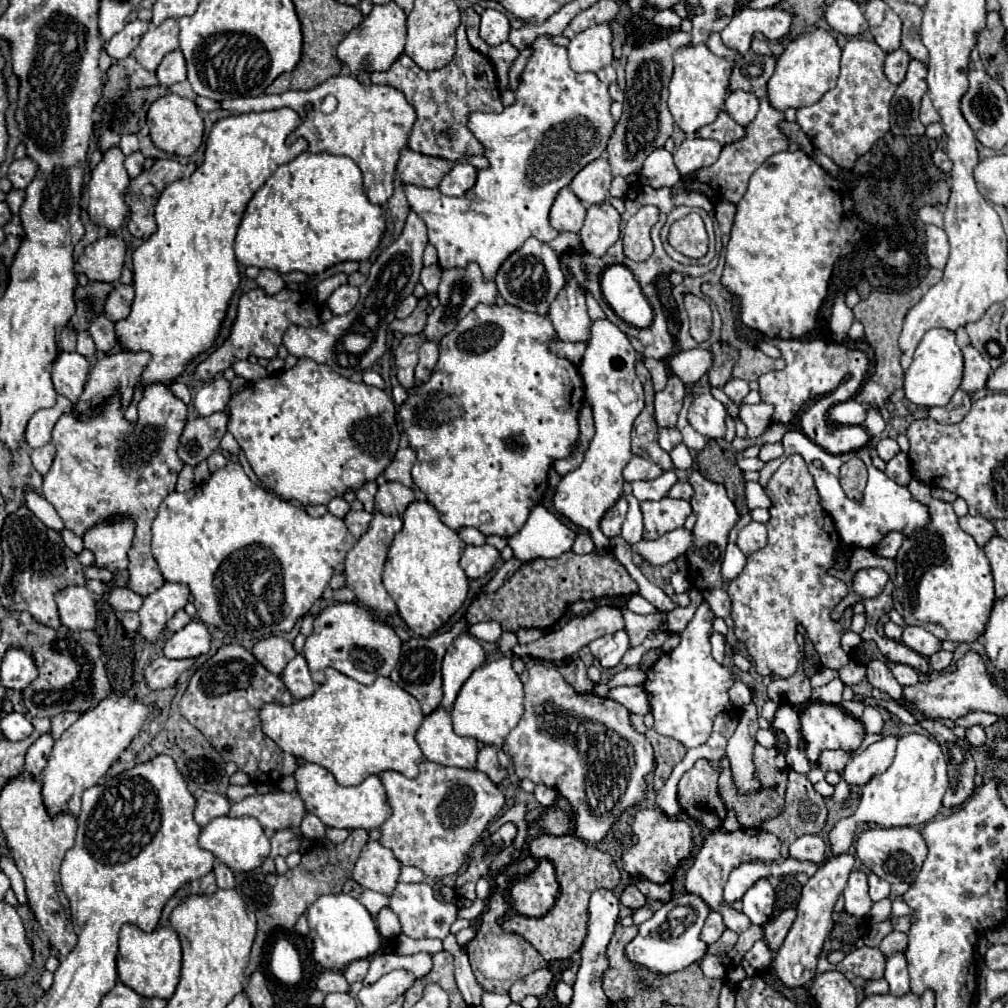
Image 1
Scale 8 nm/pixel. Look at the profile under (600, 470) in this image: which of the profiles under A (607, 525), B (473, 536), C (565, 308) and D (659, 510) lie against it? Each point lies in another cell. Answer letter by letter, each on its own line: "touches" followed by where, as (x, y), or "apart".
A: touches (603, 517)
B: apart
C: touches (590, 331)
D: apart

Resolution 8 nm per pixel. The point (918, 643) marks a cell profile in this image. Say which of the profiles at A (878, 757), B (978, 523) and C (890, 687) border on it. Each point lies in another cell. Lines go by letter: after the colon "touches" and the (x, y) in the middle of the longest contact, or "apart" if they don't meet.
A: apart
B: apart
C: apart

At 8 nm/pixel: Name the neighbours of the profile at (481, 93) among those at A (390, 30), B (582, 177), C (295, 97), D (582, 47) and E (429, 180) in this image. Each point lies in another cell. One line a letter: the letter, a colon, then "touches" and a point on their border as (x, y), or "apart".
A: touches (386, 70)
B: apart
C: touches (405, 98)
D: apart
E: touches (428, 154)

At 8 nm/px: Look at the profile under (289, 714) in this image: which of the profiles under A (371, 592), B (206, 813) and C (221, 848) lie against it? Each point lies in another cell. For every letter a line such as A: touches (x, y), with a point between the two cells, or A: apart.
A: apart
B: apart
C: apart

